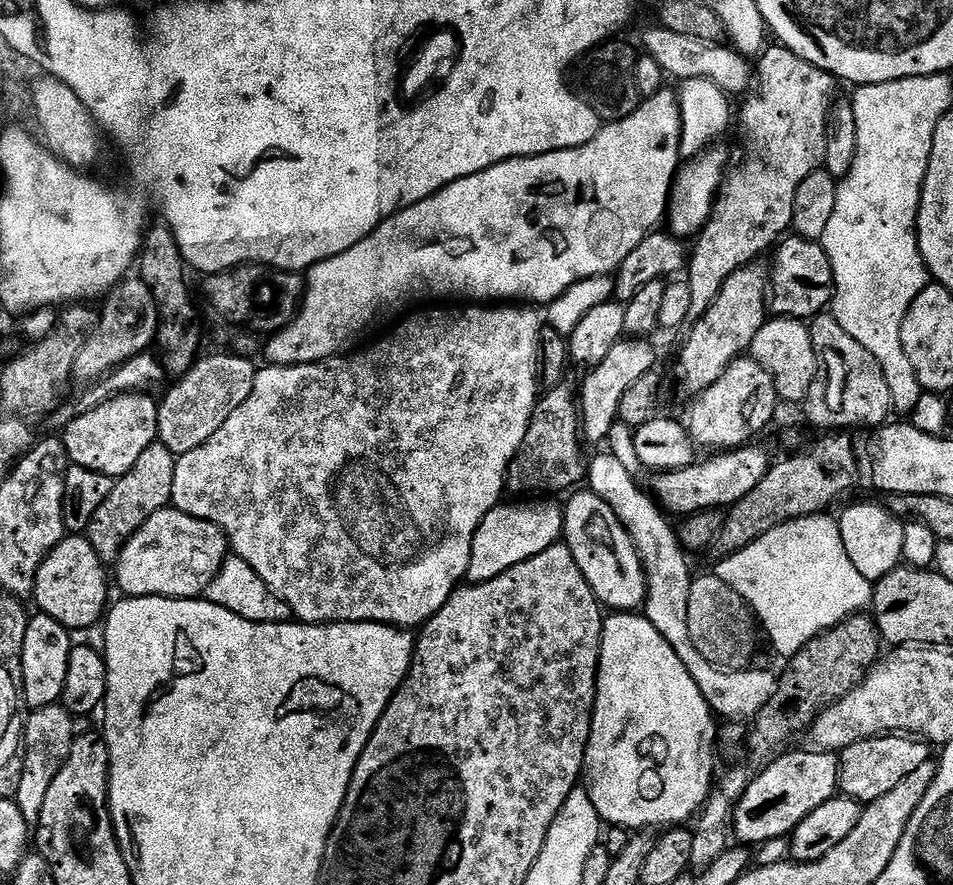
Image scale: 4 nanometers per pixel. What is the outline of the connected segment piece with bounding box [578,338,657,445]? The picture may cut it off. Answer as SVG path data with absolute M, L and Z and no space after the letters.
M622 338L612 347L610 354L606 354L606 358L602 358L602 362L589 371L592 373L585 378L584 385L579 385L580 427L583 439L589 445L600 444L611 434L612 423L617 423L627 388L637 378L642 378L642 374L657 367L656 352L648 343L644 338Z

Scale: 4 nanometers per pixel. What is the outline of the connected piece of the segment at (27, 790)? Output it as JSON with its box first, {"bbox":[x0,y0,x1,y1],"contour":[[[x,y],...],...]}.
{"bbox":[14,703,74,826],"contour":[[[59,703],[35,709],[31,715],[24,721],[22,767],[20,779],[14,784],[14,799],[22,810],[22,818],[26,818],[28,825],[36,826],[40,823],[42,805],[46,803],[50,782],[54,782],[58,770],[64,765],[64,759],[70,754],[70,746],[74,739],[74,731],[72,732],[74,717]]]}

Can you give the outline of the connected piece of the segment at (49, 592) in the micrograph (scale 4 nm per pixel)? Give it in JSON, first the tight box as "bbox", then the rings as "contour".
{"bbox":[34,534,110,630],"contour":[[[68,534],[60,541],[59,546],[49,552],[48,556],[42,562],[42,566],[36,575],[36,591],[34,593],[34,601],[41,613],[45,616],[52,616],[54,622],[58,622],[64,628],[75,630],[75,628],[92,628],[101,623],[102,617],[105,615],[106,609],[109,607],[108,600],[108,580],[110,584],[110,572],[106,569],[105,561],[100,559],[99,554],[94,550],[94,546],[90,546],[87,535],[84,534]]]}

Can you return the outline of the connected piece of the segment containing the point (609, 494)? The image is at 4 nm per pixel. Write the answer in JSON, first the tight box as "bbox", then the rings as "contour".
{"bbox":[586,456,778,722],"contour":[[[596,456],[593,460],[591,457],[586,468],[586,484],[590,491],[598,494],[598,498],[602,498],[602,502],[606,502],[606,506],[610,506],[610,510],[614,510],[614,514],[628,531],[628,537],[634,542],[636,553],[640,555],[640,561],[644,564],[644,578],[648,581],[648,594],[642,605],[643,615],[647,616],[654,630],[658,630],[658,634],[662,634],[662,638],[666,638],[666,642],[674,646],[674,654],[678,654],[690,678],[698,682],[698,690],[702,690],[702,698],[706,698],[706,702],[712,707],[717,717],[725,716],[726,719],[732,720],[728,722],[751,721],[768,705],[770,698],[774,698],[778,683],[777,673],[775,671],[773,673],[763,672],[762,669],[756,668],[757,666],[749,666],[739,673],[738,678],[730,678],[729,673],[715,668],[710,662],[706,662],[706,658],[702,658],[702,654],[690,639],[690,586],[694,579],[694,572],[688,569],[689,557],[684,547],[680,545],[677,529],[674,524],[671,524],[673,521],[645,489],[645,493],[640,489],[640,484],[632,477],[631,470],[616,456]]]}

